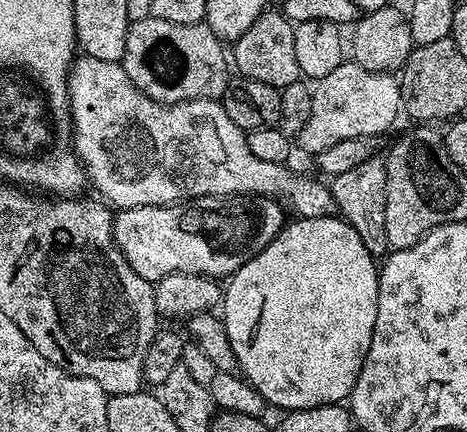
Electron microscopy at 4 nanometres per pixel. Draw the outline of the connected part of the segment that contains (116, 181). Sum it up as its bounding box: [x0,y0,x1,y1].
[67,56,336,218]

